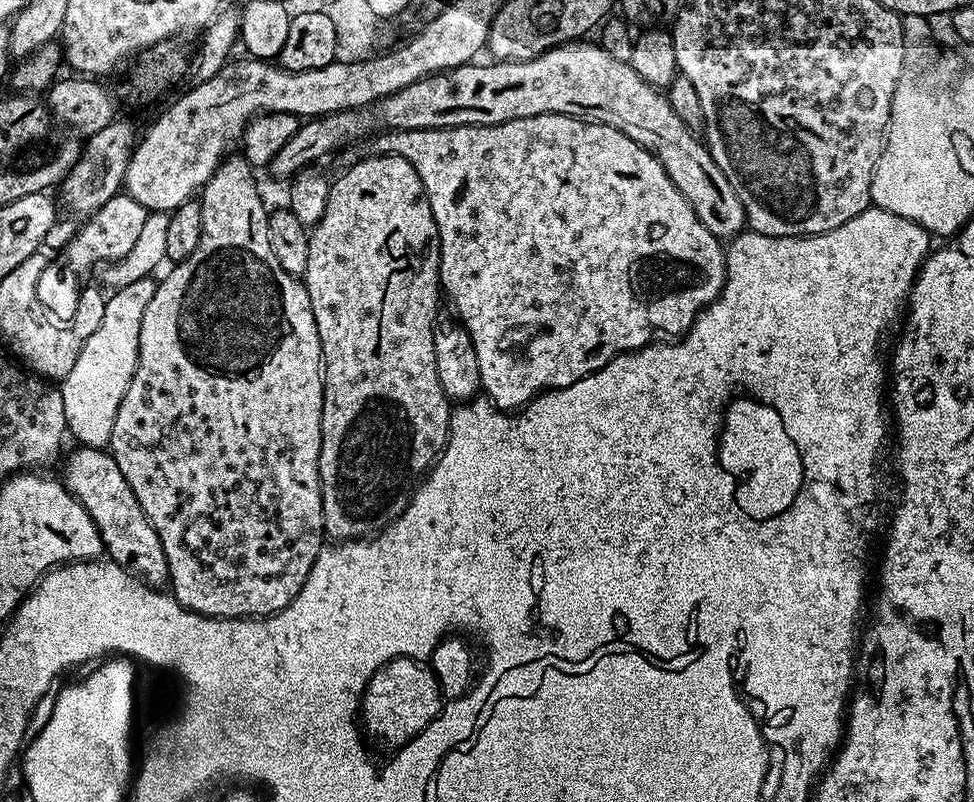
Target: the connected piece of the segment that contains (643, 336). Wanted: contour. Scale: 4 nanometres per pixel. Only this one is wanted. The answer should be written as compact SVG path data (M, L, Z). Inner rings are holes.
M550 114L549 116L518 118L517 120L502 122L501 124L471 124L470 126L458 126L457 128L423 128L422 130L410 130L409 132L388 130L376 137L378 137L377 140L370 138L365 141L365 155L367 157L394 155L406 158L406 162L410 162L410 166L414 166L414 170L422 182L424 196L430 202L430 210L434 214L434 222L438 226L438 238L440 239L440 286L443 295L447 299L448 296L452 299L453 306L451 305L451 307L454 309L455 315L460 323L464 325L464 329L470 334L470 338L474 342L474 354L478 354L480 387L483 395L501 410L519 410L530 403L534 397L539 396L541 392L549 388L565 388L582 378L593 376L595 372L602 370L602 366L606 366L614 357L620 356L623 352L634 352L638 348L643 348L646 344L653 343L655 336L652 335L655 332L665 332L668 335L665 337L668 338L679 338L685 335L690 330L693 322L700 316L700 313L709 304L713 304L720 296L720 291L724 289L724 282L728 278L725 245L721 243L717 236L710 234L710 230L706 230L706 226L702 226L698 214L692 209L692 203L680 193L678 186L668 177L668 171L658 162L658 158L651 156L646 149L638 146L638 142L626 138L626 134L622 134L616 128L611 128L605 124L591 124L589 120L577 120L575 116Z

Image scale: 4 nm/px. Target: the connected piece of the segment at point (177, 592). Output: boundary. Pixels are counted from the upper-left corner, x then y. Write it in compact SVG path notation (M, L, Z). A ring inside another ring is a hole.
M232 154L220 161L215 174L208 179L208 183L202 189L202 197L199 201L202 210L202 238L198 246L194 248L194 254L190 258L181 260L171 265L172 269L157 283L154 290L154 298L146 306L142 314L140 323L140 345L138 346L138 362L134 370L134 378L130 378L130 386L122 398L122 406L118 406L118 418L114 418L114 430L112 431L112 442L110 453L122 470L122 476L129 482L131 490L142 510L145 512L145 518L149 520L154 530L157 531L158 538L162 542L162 550L166 554L166 562L169 563L170 592L175 596L177 602L184 607L189 608L191 612L196 612L199 616L214 616L226 620L239 620L241 618L259 618L262 616L272 616L276 612L281 612L283 608L290 603L302 590L314 562L318 558L320 549L326 540L324 530L324 515L322 514L322 490L320 489L320 479L318 478L318 454L322 446L322 406L324 405L324 373L322 371L322 357L320 354L320 339L318 338L318 326L314 322L314 310L310 306L310 298L305 290L303 283L297 277L291 276L282 266L278 266L278 258L274 258L274 249L270 246L268 237L268 218L269 209L264 209L264 200L260 197L260 192L256 189L256 180L254 169L243 155Z

